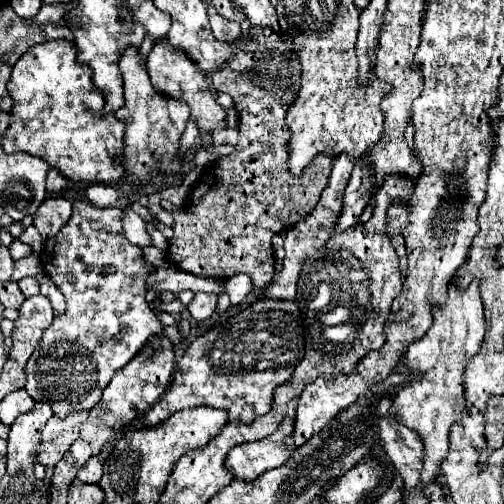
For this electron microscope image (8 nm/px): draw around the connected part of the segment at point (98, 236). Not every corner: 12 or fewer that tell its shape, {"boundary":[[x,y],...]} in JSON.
{"boundary":[[118,219],[40,253],[66,299],[26,363],[56,417],[92,409],[162,323]]}

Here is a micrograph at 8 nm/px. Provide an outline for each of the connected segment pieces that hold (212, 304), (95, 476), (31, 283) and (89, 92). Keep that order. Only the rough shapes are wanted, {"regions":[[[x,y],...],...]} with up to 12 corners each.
{"regions":[[[196,293],[188,311],[196,321],[210,319],[216,293]],[[92,457],[76,475],[82,483],[98,483],[102,463]],[[36,277],[18,281],[24,297],[38,295]],[[74,43],[28,49],[8,79],[4,153],[116,183],[124,123]]]}

